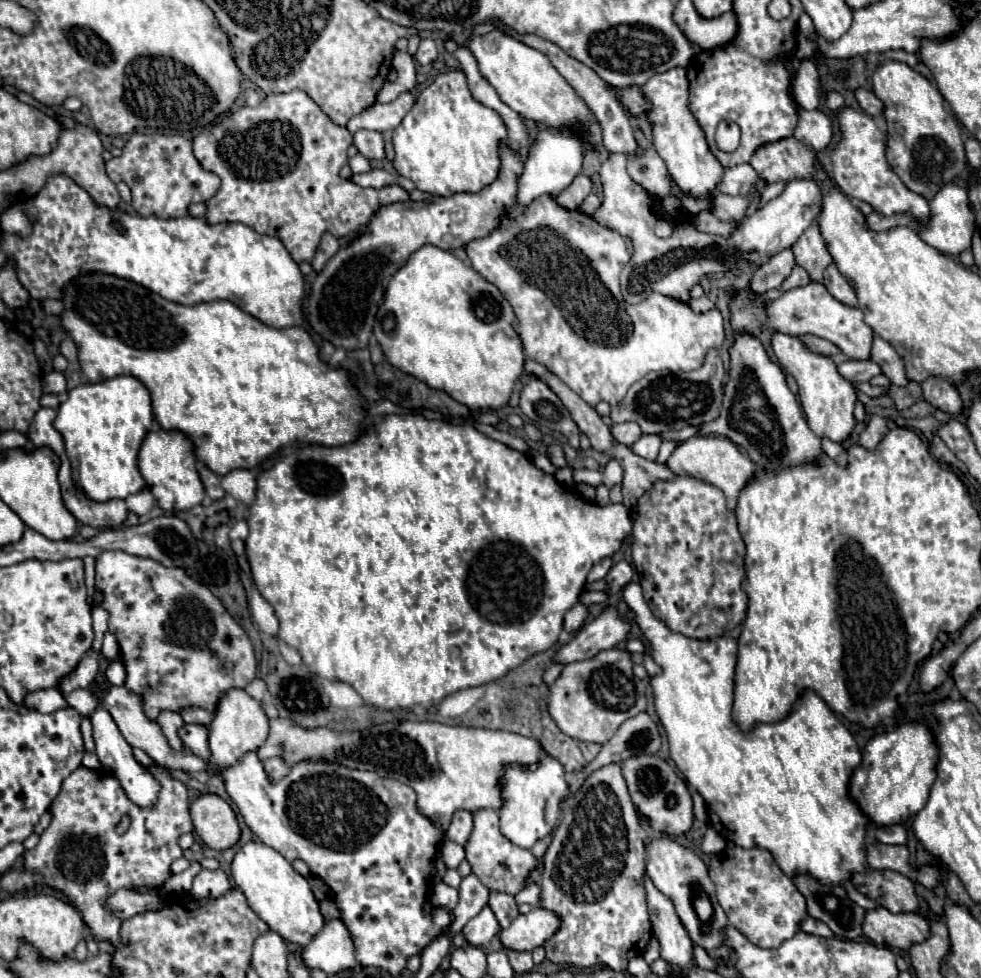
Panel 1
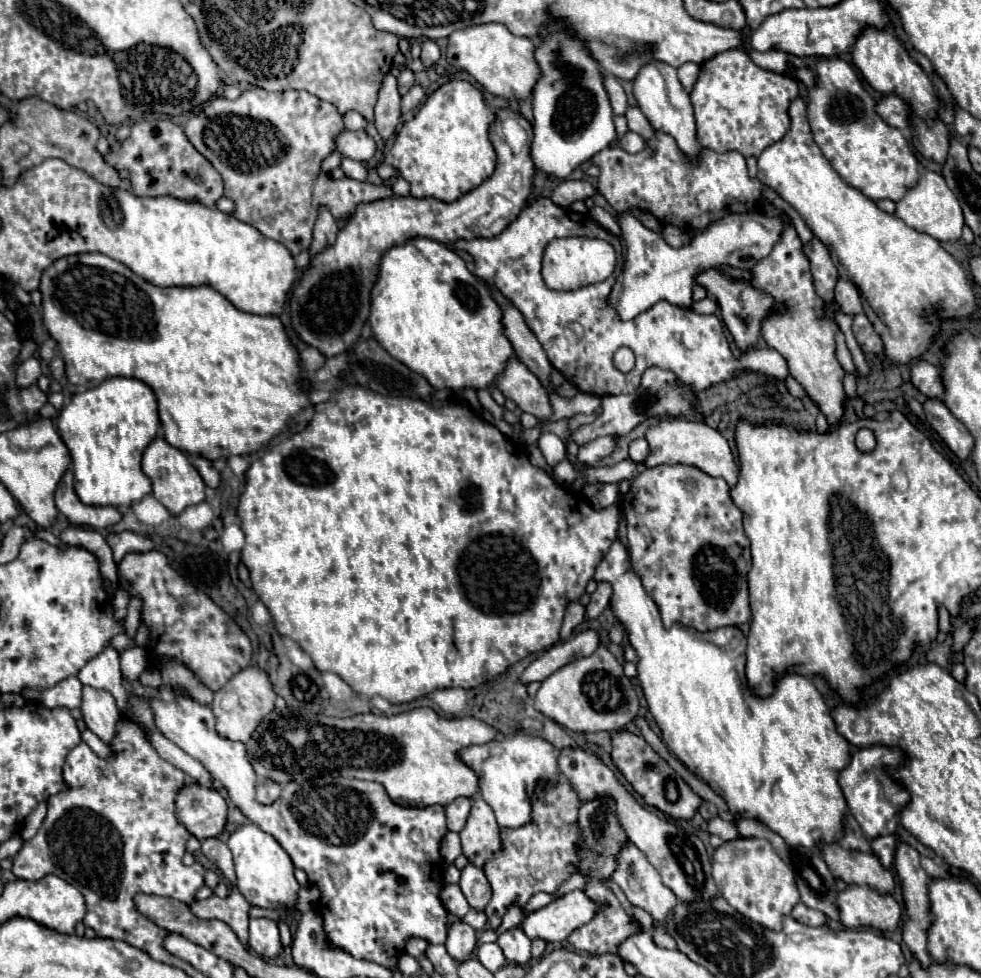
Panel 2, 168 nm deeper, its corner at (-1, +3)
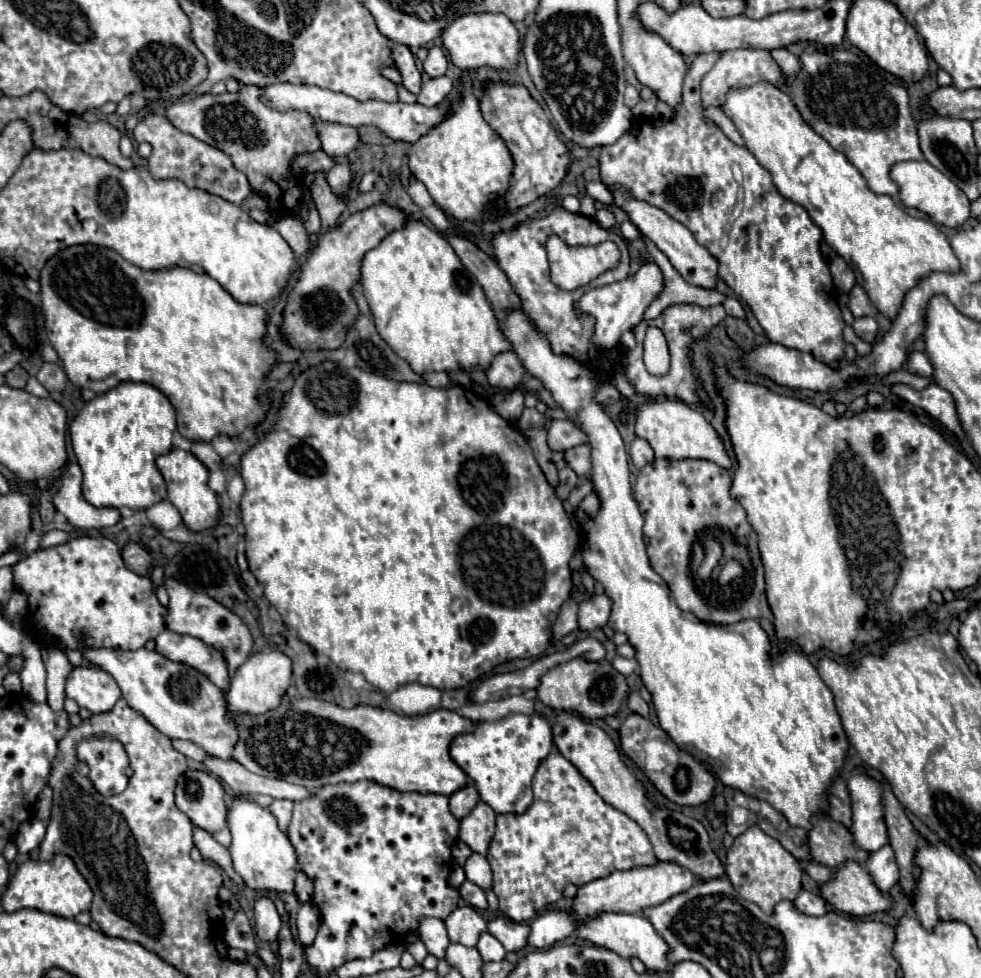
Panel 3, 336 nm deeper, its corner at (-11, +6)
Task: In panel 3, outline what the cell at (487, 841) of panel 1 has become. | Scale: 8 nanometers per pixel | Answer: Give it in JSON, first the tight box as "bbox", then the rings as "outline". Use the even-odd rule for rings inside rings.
{"bbox":[458,802,496,854],"outline":[[[478,802],[474,806],[474,810],[460,820],[458,838],[462,842],[466,842],[472,852],[486,854],[494,828],[496,828],[496,812],[488,804]]]}

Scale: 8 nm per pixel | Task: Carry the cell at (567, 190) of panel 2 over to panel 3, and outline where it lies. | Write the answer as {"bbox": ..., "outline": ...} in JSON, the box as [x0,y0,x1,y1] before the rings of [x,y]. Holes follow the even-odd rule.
{"bbox":[586,182,612,204],"outline":[[[588,182],[586,194],[602,204],[612,204],[612,194],[608,194],[608,188],[604,186],[604,182]]]}

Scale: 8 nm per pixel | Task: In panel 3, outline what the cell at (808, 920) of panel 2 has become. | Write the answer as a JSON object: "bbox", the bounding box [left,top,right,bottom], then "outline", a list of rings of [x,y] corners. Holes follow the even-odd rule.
{"bbox":[794,890,826,916],"outline":[[[800,890],[800,894],[794,900],[796,908],[808,916],[824,916],[826,914],[826,902],[816,892]]]}

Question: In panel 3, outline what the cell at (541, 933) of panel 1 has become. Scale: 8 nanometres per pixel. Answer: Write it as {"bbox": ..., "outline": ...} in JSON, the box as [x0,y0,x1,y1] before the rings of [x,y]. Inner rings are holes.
{"bbox":[574,862,698,920],"outline":[[[658,862],[652,866],[638,866],[632,870],[616,870],[606,878],[592,880],[584,884],[578,890],[578,896],[574,898],[574,914],[578,920],[590,918],[592,914],[600,912],[626,912],[626,914],[638,914],[642,908],[658,906],[666,902],[668,898],[690,890],[698,878],[684,866],[676,862]]]}

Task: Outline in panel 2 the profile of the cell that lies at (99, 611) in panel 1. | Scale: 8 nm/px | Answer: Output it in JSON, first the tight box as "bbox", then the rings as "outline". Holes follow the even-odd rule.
{"bbox":[78,655,128,713],"outline":[[[98,655],[98,657],[90,659],[78,671],[78,679],[82,681],[82,685],[90,685],[94,689],[108,691],[116,699],[120,711],[124,713],[126,701],[128,701],[128,689],[122,687],[124,679],[120,673],[118,655]]]}

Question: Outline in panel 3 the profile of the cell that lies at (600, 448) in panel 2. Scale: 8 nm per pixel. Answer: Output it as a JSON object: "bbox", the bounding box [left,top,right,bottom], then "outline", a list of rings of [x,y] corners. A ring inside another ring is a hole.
{"bbox":[564,444,588,476],"outline":[[[580,444],[580,446],[572,448],[572,450],[566,450],[564,452],[564,460],[578,476],[586,476],[588,474],[588,446]]]}

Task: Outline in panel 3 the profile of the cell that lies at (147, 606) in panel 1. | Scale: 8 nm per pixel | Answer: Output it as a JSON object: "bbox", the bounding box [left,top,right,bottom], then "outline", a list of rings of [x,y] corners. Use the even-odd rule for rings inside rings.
{"bbox":[164,578,254,674],"outline":[[[168,578],[164,586],[166,586],[168,596],[170,596],[170,614],[168,614],[168,622],[166,622],[168,628],[172,632],[178,632],[178,634],[188,634],[188,636],[200,638],[206,644],[208,642],[214,644],[218,650],[224,652],[230,674],[234,674],[234,670],[242,662],[246,662],[246,658],[252,652],[252,644],[254,644],[246,624],[236,614],[232,614],[228,608],[224,608],[222,604],[212,600],[208,594],[194,592],[194,590],[186,588],[184,584],[172,580],[172,578]]]}

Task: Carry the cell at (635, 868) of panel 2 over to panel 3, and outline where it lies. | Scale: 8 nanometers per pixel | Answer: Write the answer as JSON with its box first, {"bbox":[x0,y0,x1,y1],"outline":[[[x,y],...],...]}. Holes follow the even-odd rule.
{"bbox":[486,750,658,922],"outline":[[[552,750],[552,752],[540,762],[538,772],[534,774],[534,780],[532,780],[532,790],[534,790],[534,800],[532,800],[530,808],[528,808],[524,814],[498,814],[498,816],[496,816],[496,832],[494,832],[494,838],[492,838],[492,842],[490,842],[490,846],[488,846],[488,854],[486,854],[488,862],[492,860],[492,862],[490,862],[492,874],[494,874],[494,886],[492,886],[492,888],[494,888],[496,896],[498,896],[498,910],[500,910],[502,914],[506,914],[508,918],[512,918],[514,922],[528,922],[528,920],[532,920],[536,914],[544,912],[546,906],[550,906],[550,904],[554,904],[554,902],[558,902],[558,900],[562,898],[564,886],[570,884],[570,882],[576,884],[576,886],[582,886],[582,884],[588,884],[588,882],[592,882],[592,880],[606,878],[608,874],[612,874],[612,870],[630,870],[632,866],[648,866],[648,862],[658,862],[656,856],[654,856],[652,844],[650,844],[648,836],[644,834],[644,830],[642,830],[632,818],[628,818],[624,812],[612,808],[610,804],[606,804],[606,802],[602,800],[602,796],[594,790],[594,786],[578,772],[578,768],[576,768],[570,760],[566,760],[558,750]]]}

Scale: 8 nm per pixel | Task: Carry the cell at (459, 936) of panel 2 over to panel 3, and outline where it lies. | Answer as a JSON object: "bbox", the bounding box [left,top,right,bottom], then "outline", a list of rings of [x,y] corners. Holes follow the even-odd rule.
{"bbox":[444,904,486,946],"outline":[[[468,904],[452,910],[448,914],[448,918],[444,920],[444,924],[446,924],[446,930],[448,930],[450,942],[458,942],[458,944],[464,944],[464,946],[474,946],[480,932],[486,930],[484,916]]]}

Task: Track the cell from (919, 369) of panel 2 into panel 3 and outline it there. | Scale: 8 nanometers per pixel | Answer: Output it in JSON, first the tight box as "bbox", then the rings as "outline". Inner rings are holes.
{"bbox":[906,352,932,378],"outline":[[[910,352],[906,364],[908,364],[908,372],[910,374],[918,374],[918,376],[932,378],[932,364],[926,358],[924,352]]]}

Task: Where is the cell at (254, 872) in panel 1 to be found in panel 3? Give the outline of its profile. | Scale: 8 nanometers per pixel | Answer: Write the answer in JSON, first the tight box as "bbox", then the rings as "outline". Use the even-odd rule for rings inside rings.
{"bbox":[228,796,296,894],"outline":[[[234,796],[228,806],[228,828],[232,834],[230,856],[234,870],[242,876],[244,884],[254,890],[274,890],[278,894],[292,894],[296,878],[296,850],[288,836],[278,828],[270,810],[244,796]]]}

